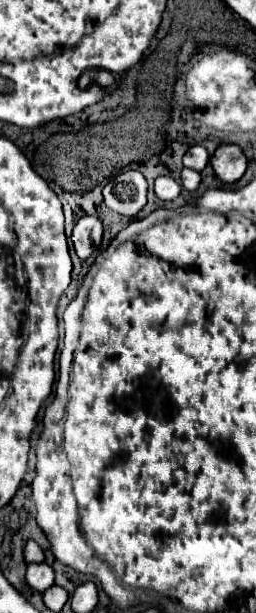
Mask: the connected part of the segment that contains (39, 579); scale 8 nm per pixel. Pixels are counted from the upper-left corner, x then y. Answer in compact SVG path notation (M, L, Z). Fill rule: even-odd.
M45 561L43 563L29 563L27 565L27 583L37 589L37 591L45 591L47 587L53 585L53 579L55 579L55 571L51 569L51 565L47 565Z

